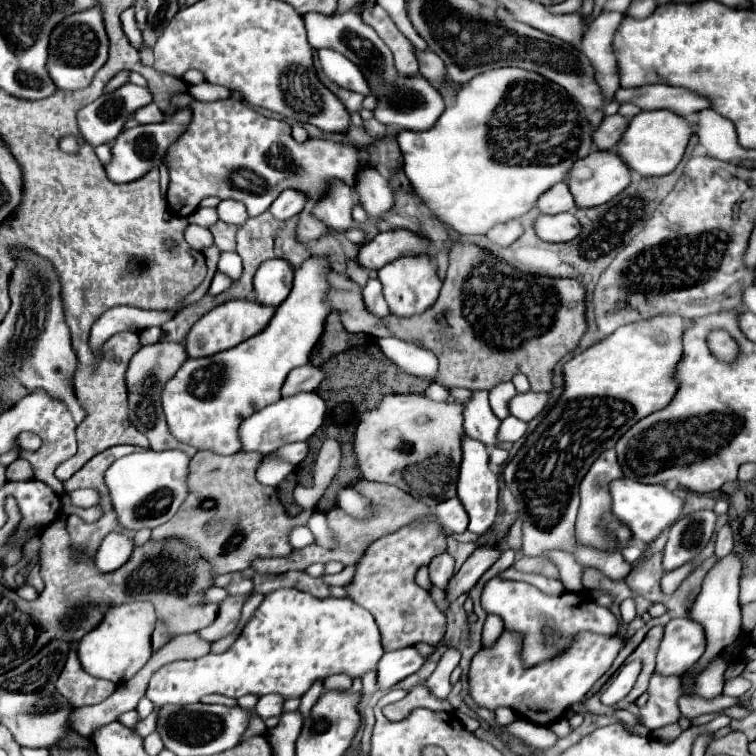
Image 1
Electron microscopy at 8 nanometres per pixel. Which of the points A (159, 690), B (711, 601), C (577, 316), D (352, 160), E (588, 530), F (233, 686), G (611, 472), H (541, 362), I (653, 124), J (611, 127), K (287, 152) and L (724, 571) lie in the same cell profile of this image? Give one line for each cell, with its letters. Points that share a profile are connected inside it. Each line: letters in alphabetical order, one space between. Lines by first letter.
A F
B L
C H
D K
E G
I
J

